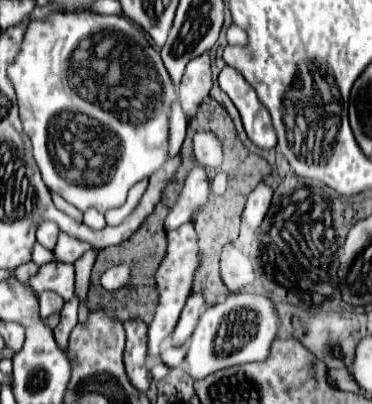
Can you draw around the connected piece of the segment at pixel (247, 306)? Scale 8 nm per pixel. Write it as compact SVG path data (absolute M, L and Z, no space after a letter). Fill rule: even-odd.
M237 292L229 294L223 302L209 306L205 314L199 318L199 324L187 346L187 374L195 380L209 376L217 370L245 364L245 362L261 362L269 356L269 348L279 332L279 316L273 300L263 294L247 294ZM215 336L217 336L217 352L215 352Z

